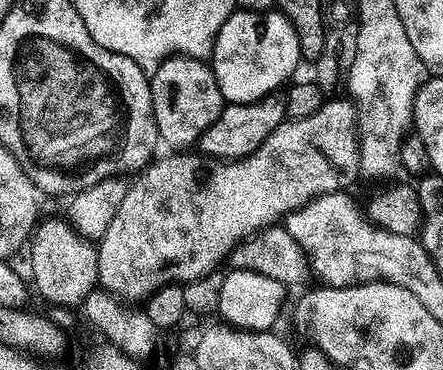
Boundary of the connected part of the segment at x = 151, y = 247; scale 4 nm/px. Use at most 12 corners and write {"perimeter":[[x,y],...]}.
{"perimeter":[[355,105],[286,120],[244,174],[200,182],[180,254],[134,181],[98,240],[118,298],[217,269],[244,226],[271,227],[361,177]]}

